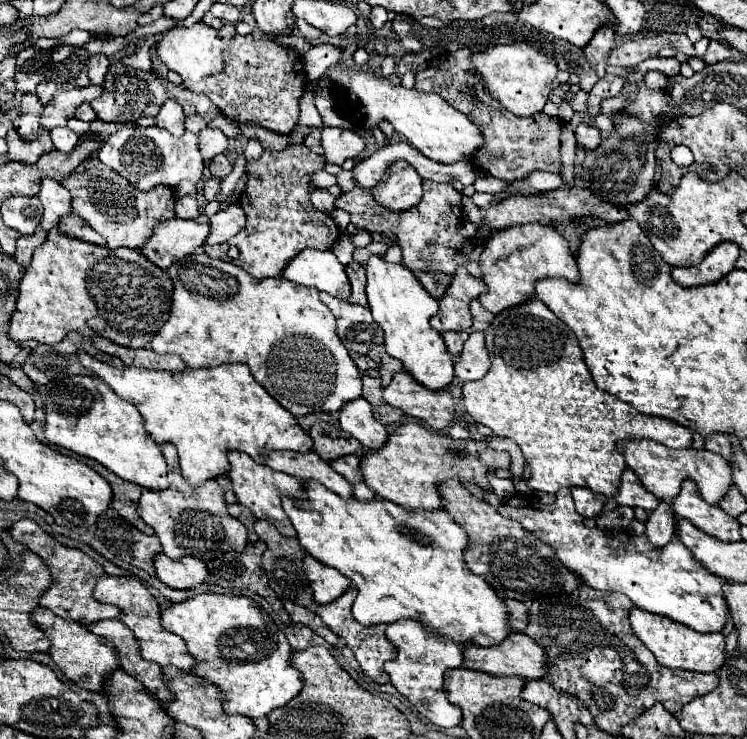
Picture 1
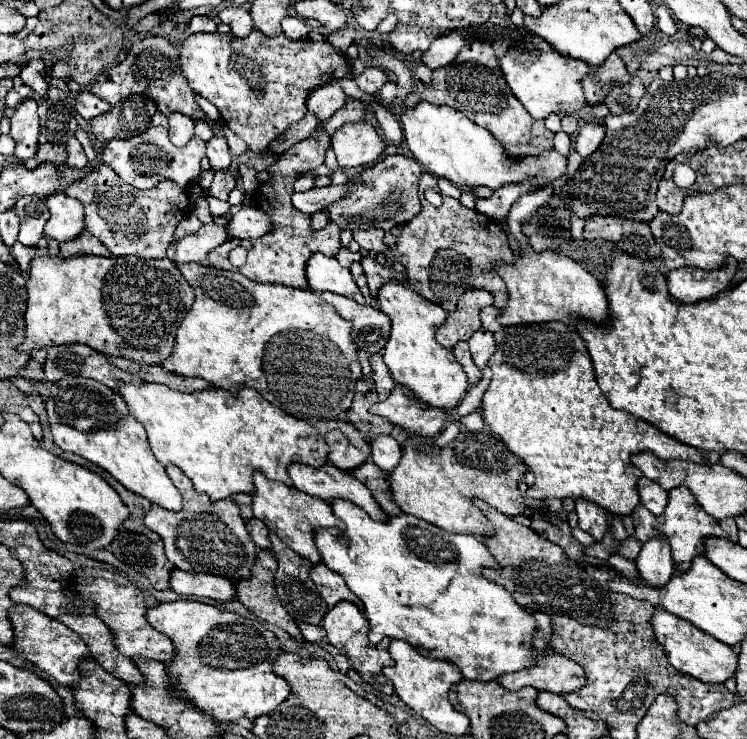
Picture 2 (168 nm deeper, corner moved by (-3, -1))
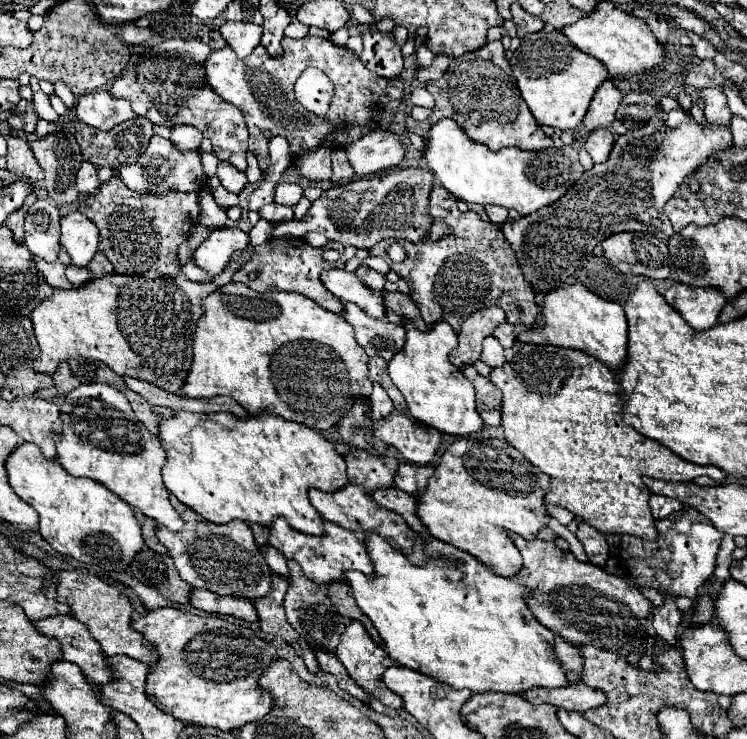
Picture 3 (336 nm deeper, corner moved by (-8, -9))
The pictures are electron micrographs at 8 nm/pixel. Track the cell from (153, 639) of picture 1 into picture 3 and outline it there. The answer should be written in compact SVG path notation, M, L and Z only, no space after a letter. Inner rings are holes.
M72 570L72 572L54 572L52 576L46 576L44 594L48 598L68 604L72 616L88 626L88 630L100 642L106 656L126 654L144 664L154 664L158 660L158 652L154 650L154 644L150 644L140 632L132 628L132 612L134 612L132 602L116 586L106 584L96 576L90 576L90 574L84 576L82 572Z

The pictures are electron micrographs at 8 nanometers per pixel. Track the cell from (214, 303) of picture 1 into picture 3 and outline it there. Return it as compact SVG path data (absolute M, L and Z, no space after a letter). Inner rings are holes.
M230 282L202 298L202 308L204 314L194 334L192 366L180 388L184 396L230 396L242 404L248 414L266 410L318 432L334 428L354 406L358 396L370 396L368 356L356 344L354 328L346 324L340 314L314 304L310 298L292 292L254 292L246 284Z

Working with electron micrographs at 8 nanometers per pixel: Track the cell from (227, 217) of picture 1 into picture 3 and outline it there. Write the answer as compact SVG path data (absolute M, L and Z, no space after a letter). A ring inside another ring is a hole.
M404 168L404 170L392 170L392 172L380 172L370 178L360 178L344 186L334 186L324 192L322 198L314 200L308 214L302 220L288 220L288 222L276 222L270 228L270 238L302 238L308 232L322 232L330 240L336 240L344 246L354 248L372 248L382 238L398 238L398 240L410 240L418 242L422 240L430 226L430 214L428 214L428 194L434 186L434 174L426 168Z

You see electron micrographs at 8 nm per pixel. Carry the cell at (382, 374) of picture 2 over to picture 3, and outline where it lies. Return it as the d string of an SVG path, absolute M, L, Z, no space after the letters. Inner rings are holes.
M374 382L374 390L370 394L370 410L372 410L372 420L380 420L394 410L392 400L378 382Z

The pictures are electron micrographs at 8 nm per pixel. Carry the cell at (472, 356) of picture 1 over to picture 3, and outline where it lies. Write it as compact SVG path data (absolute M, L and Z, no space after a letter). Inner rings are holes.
M494 336L484 338L480 360L482 360L484 364L488 364L490 368L494 368L494 366L502 366L502 364L506 362L506 358L504 358L504 348L502 348L502 344L500 344Z

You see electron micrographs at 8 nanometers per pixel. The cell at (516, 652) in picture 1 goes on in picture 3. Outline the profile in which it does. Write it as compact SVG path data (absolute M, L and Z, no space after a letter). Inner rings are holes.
M574 682L562 688L530 688L520 692L520 696L532 704L552 704L556 708L566 708L574 712L596 708L606 700L602 690L590 688L584 682Z

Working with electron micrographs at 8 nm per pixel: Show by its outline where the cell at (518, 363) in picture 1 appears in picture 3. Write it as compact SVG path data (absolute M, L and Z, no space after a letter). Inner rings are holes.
M522 344L510 362L500 368L492 368L490 380L502 390L504 440L530 464L550 476L550 490L544 500L574 512L604 534L634 534L644 540L656 538L656 526L648 506L650 490L642 482L642 476L662 478L668 482L688 482L698 476L710 476L716 482L726 480L726 474L720 468L686 462L660 442L654 442L652 438L624 424L620 386L614 372L598 358L582 350Z

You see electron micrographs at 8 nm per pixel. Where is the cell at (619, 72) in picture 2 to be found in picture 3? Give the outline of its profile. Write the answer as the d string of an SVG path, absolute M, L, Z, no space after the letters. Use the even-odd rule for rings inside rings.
M608 78L600 84L600 88L596 90L592 102L590 102L590 108L584 116L584 122L580 126L578 132L574 132L576 138L582 138L582 136L588 136L590 130L596 130L596 128L606 128L614 122L614 114L620 106L620 100L622 100L622 92L614 86L614 82Z

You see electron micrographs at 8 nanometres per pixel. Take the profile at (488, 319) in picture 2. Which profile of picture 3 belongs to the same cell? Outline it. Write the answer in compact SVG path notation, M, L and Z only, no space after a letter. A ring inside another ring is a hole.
M504 322L504 324L496 326L494 336L500 340L500 344L502 344L504 348L512 348L512 344L516 342L514 336L516 336L520 330L526 330L526 326L516 326L516 324L508 324L508 322Z

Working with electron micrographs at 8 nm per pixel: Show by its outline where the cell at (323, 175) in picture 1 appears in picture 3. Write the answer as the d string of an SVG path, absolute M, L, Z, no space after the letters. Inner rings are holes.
M278 184L276 194L274 194L274 202L284 204L284 206L296 206L302 196L304 196L302 186L298 186L298 184Z

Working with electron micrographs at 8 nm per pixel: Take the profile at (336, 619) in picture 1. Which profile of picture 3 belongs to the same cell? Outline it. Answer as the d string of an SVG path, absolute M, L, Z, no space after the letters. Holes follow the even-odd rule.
M350 620L350 624L346 626L346 630L342 632L340 644L338 644L338 648L336 648L336 656L338 656L338 660L346 666L348 674L354 678L354 682L358 682L358 684L362 686L362 690L366 690L370 696L378 698L382 704L386 704L386 706L390 706L390 708L402 708L402 698L396 696L394 692L390 692L390 690L386 688L386 684L382 682L384 670L390 668L390 666L394 666L396 662L384 652L382 646L378 646L378 644L370 638L370 634L366 632L366 628L364 628L358 620Z

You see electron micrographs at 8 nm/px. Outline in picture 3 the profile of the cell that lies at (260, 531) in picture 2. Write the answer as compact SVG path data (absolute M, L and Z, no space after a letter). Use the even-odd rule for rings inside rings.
M264 544L264 546L260 546L260 552L264 554L264 558L266 558L266 562L268 562L268 566L272 568L274 574L288 576L286 558L284 558L284 554L282 554L278 548L274 548L274 546L270 546L270 544Z

